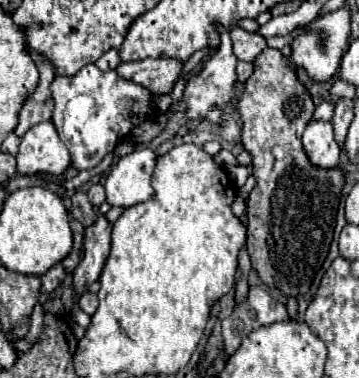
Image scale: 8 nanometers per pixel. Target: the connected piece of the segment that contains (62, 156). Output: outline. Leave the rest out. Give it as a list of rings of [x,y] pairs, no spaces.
[[[40,122],[22,136],[16,160],[18,174],[24,176],[60,176],[70,166],[68,148],[58,138],[58,132],[52,122]]]

